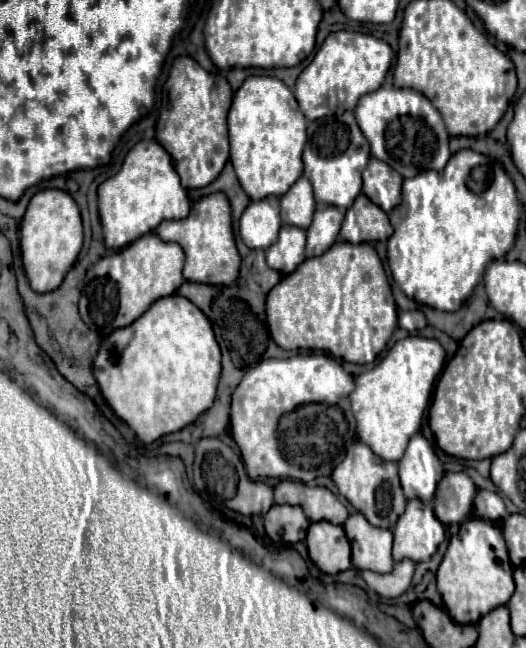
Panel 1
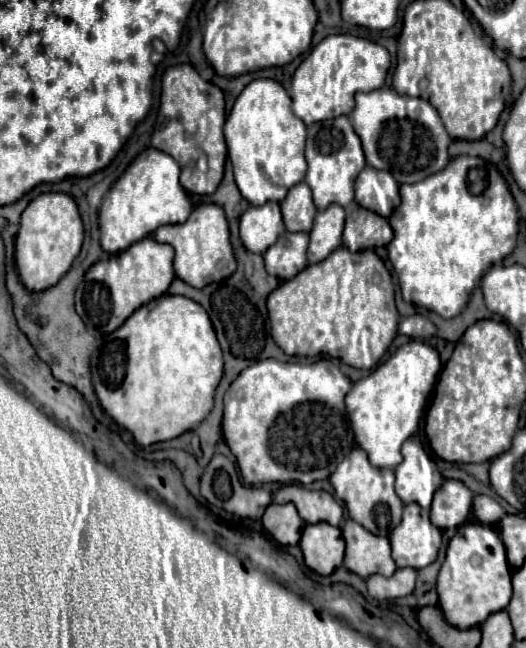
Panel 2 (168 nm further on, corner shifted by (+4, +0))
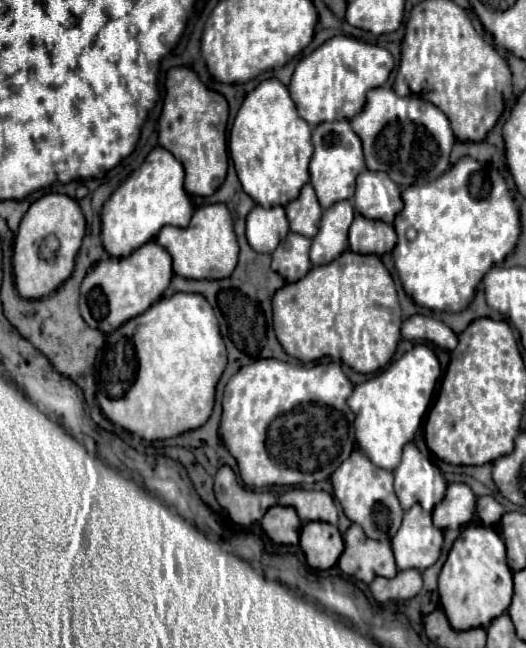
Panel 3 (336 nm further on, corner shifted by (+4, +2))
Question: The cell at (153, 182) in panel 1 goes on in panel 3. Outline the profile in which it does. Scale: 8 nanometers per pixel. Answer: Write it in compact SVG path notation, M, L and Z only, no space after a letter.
M156 147L102 207L102 245L112 257L128 257L136 247L152 241L166 225L188 227L192 203L184 191L184 167L166 149Z

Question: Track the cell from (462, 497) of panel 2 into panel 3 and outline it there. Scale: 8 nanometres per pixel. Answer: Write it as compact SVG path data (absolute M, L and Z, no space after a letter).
M450 483L446 497L434 507L434 523L440 529L462 529L470 523L476 507L476 495L464 483Z

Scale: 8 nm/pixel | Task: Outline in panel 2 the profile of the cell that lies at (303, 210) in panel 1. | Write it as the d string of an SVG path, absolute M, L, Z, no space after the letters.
M302 181L294 185L286 199L280 203L284 225L288 231L310 231L312 229L312 219L316 215L316 207L312 203L312 191L308 185Z

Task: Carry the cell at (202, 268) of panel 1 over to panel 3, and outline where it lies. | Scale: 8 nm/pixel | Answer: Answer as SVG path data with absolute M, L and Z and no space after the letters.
M224 203L200 207L186 229L164 227L156 241L172 255L174 273L186 279L224 279L232 275L238 263L238 239L230 211Z

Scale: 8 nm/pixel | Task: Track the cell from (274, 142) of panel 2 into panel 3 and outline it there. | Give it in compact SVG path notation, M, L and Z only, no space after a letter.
M278 79L262 81L246 95L230 131L230 155L244 191L262 207L284 207L296 199L300 187L310 181L308 163L314 151L310 139L312 129L298 115L286 85Z

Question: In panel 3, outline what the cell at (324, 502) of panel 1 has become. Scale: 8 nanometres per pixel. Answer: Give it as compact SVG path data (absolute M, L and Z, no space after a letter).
M292 489L280 495L278 505L292 507L300 515L302 523L308 521L326 521L336 525L338 511L334 499L326 491L306 491L306 489Z

